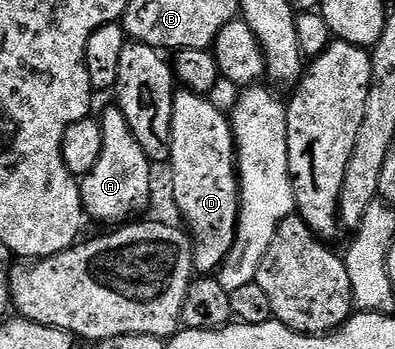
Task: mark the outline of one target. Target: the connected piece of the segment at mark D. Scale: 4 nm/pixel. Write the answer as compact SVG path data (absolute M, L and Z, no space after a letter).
M181 88L173 95L168 165L173 166L173 202L181 213L180 221L193 239L194 271L201 276L216 275L227 260L237 235L241 207L237 143L233 140L233 128L227 114L194 90Z

